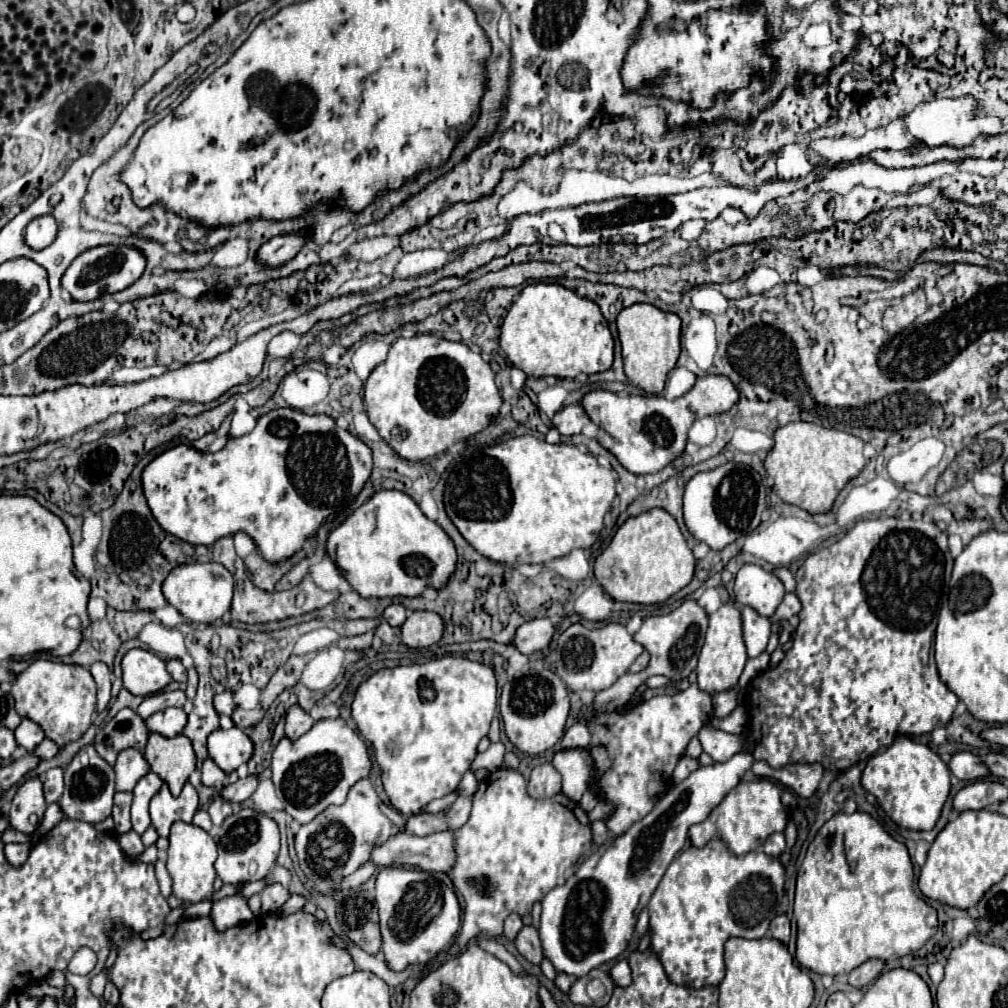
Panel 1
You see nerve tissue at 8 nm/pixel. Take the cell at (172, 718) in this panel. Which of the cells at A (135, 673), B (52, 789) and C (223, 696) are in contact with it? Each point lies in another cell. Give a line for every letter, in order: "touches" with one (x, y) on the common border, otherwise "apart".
A: apart
B: apart
C: apart

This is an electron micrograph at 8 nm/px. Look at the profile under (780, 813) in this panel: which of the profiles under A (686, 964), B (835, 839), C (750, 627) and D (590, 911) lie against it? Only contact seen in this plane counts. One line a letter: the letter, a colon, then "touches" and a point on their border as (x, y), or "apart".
A: touches (726, 846)
B: apart
C: apart
D: touches (713, 808)

